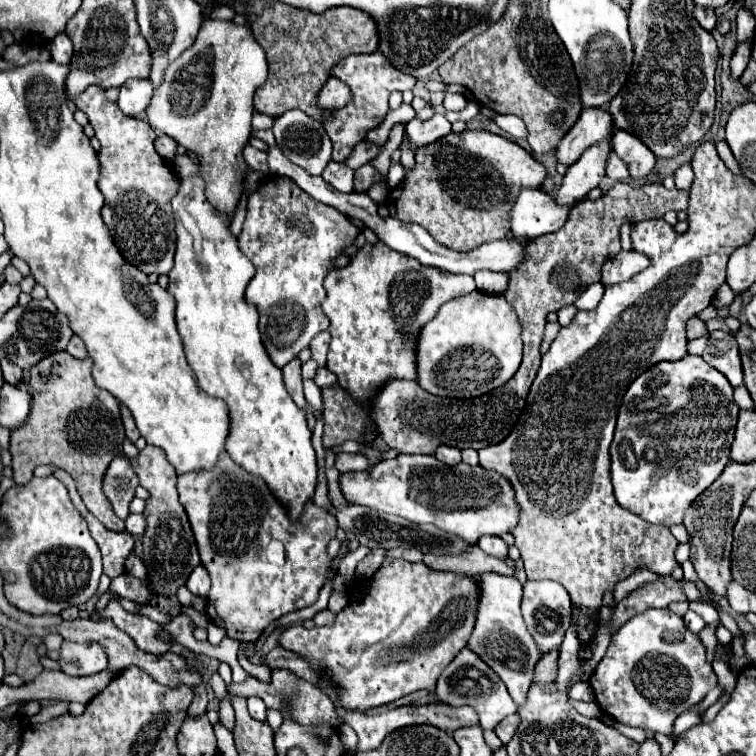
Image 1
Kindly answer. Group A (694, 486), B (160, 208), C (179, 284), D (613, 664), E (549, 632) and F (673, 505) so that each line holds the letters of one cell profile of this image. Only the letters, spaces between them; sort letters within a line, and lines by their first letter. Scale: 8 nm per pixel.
A F
B
C
D
E

